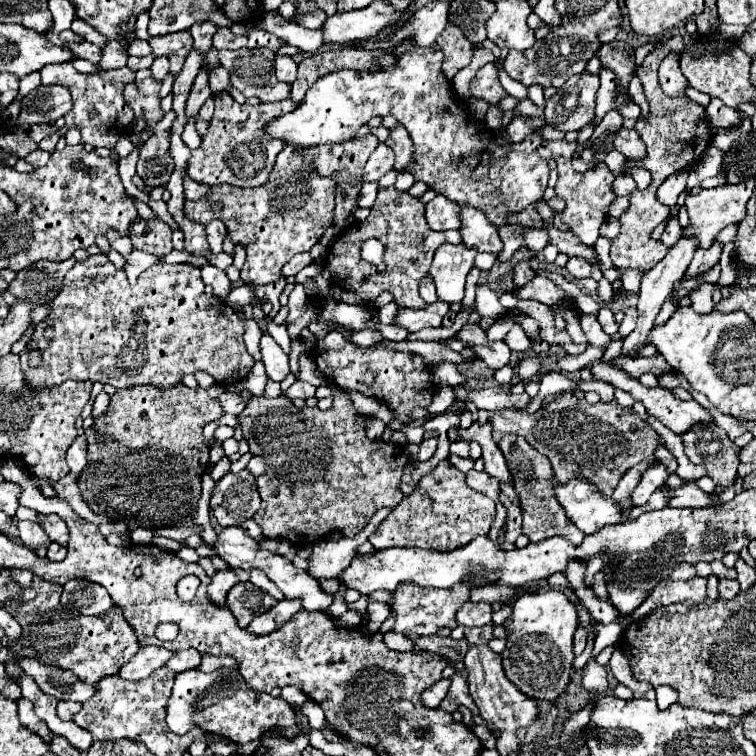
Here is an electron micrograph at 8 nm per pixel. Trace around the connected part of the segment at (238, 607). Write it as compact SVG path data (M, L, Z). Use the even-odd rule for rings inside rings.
M239 583L227 595L227 607L233 611L233 615L237 617L239 625L243 629L249 627L249 623L251 623L253 617L269 611L277 603L279 601L275 597L271 597L263 589L255 587L253 583Z

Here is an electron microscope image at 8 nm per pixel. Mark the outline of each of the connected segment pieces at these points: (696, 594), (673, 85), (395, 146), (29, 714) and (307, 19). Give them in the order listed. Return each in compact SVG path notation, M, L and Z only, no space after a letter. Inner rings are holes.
M697 577L691 581L661 581L653 593L649 595L649 599L633 613L635 619L641 619L645 615L649 615L651 611L655 611L661 605L671 605L671 603L683 603L687 607L699 605L707 599L707 579L705 577Z
M669 53L661 67L659 67L659 81L661 81L661 87L667 95L685 95L685 89L687 89L687 79L683 77L681 69L679 69L679 57Z
M401 125L393 127L391 133L389 133L389 139L385 141L385 145L395 151L395 157L397 157L395 169L403 171L405 163L409 163L409 155L413 155L413 143L409 143L407 131Z
M19 699L17 701L17 707L19 707L19 721L23 727L27 727L31 733L39 735L41 739L45 739L47 745L51 745L51 731L49 727L33 713L33 703L27 701L27 699Z
M317 9L317 11L305 13L305 15L299 17L299 21L295 21L295 23L297 23L297 25L303 25L303 27L307 27L307 29L319 29L319 27L325 23L325 19L327 19L327 15L325 15L321 9Z

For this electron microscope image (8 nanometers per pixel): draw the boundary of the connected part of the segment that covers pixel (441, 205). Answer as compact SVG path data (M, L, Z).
M437 195L433 201L427 203L427 223L433 231L447 231L447 229L461 229L461 207L443 195Z

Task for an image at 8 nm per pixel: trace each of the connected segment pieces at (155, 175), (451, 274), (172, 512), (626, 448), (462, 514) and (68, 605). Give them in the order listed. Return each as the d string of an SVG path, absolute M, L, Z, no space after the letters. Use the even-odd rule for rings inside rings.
M171 129L163 133L153 133L149 141L139 149L137 175L151 189L165 187L175 169L175 163L169 155L169 137L171 137Z
M443 243L431 263L429 275L433 277L437 297L445 303L461 303L465 297L465 277L473 269L477 251L465 245Z
M179 383L179 387L173 387L169 391L159 391L157 387L131 387L131 389L119 389L113 397L111 397L111 405L107 409L107 413L95 417L95 423L85 431L85 437L87 437L87 443L89 443L89 449L87 449L87 467L85 471L79 475L77 479L77 485L83 485L81 489L81 495L83 495L83 501L87 501L95 513L103 513L107 517L113 517L113 519L121 519L123 523L131 525L131 527L143 527L143 529L161 529L161 527L187 527L191 525L191 519L193 519L193 513L197 509L197 501L201 497L201 477L203 473L207 471L209 467L209 447L207 443L203 441L203 427L211 421L217 421L221 415L223 415L223 407L219 405L217 399L209 397L209 393L201 387L197 389L189 389L185 385Z
M571 391L545 403L537 413L507 409L503 413L489 413L489 421L493 425L495 443L499 443L507 433L525 437L531 447L551 461L559 483L567 483L569 479L585 479L593 483L605 499L611 497L625 471L651 457L657 443L661 443L661 437L629 407L621 407L615 401L599 401L597 405L589 405Z
M445 459L417 483L415 491L409 497L403 497L403 501L393 509L393 513L385 521L379 523L379 527L369 537L369 541L377 551L391 549L391 547L419 547L419 549L431 549L431 551L453 551L453 549L465 547L477 535L487 535L493 525L493 519L495 519L495 501L469 489L465 485L465 473L455 469Z
M75 579L63 585L61 603L65 609L77 611L81 615L101 615L113 607L105 587L83 579Z

